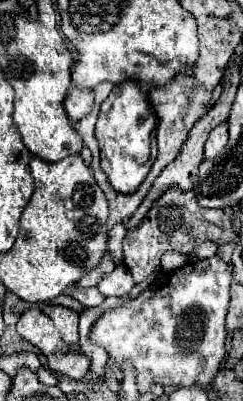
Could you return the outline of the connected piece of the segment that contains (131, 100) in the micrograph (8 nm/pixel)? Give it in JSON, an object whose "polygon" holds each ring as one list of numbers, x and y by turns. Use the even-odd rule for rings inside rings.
{"polygon":[[125,81,123,85,115,85,109,97,101,103,99,119,95,125,95,137,101,149,101,169,107,175,109,185,117,193,137,191,143,179,147,177,151,165,151,133,155,131,157,117,153,107,149,105,147,93,141,89,137,81]]}

